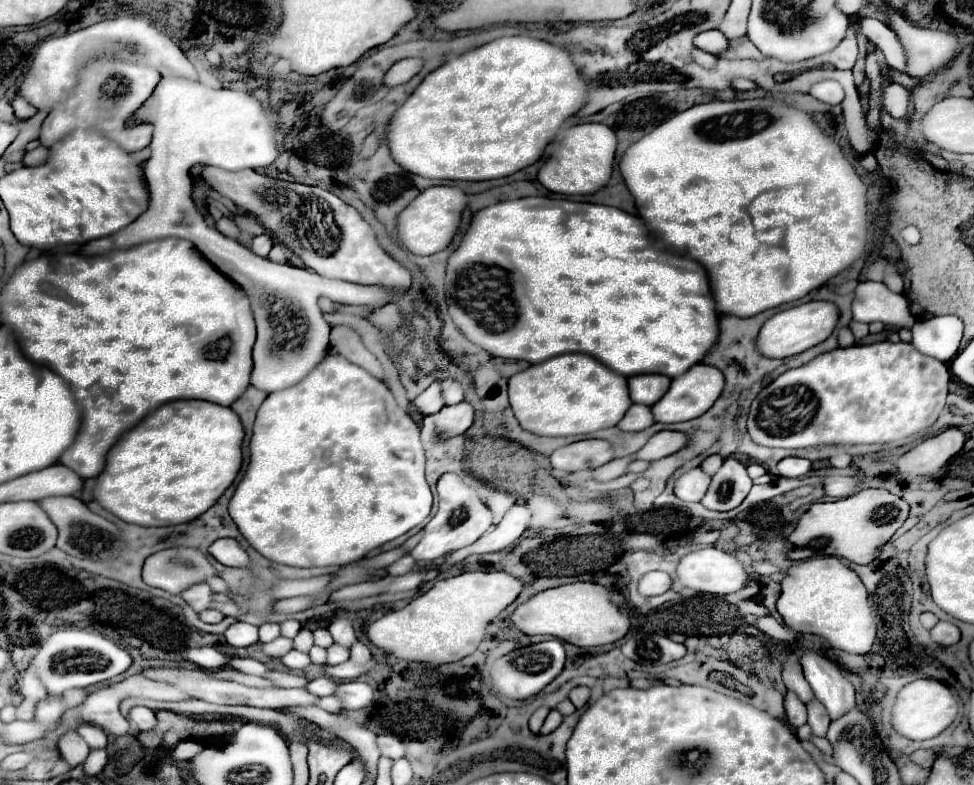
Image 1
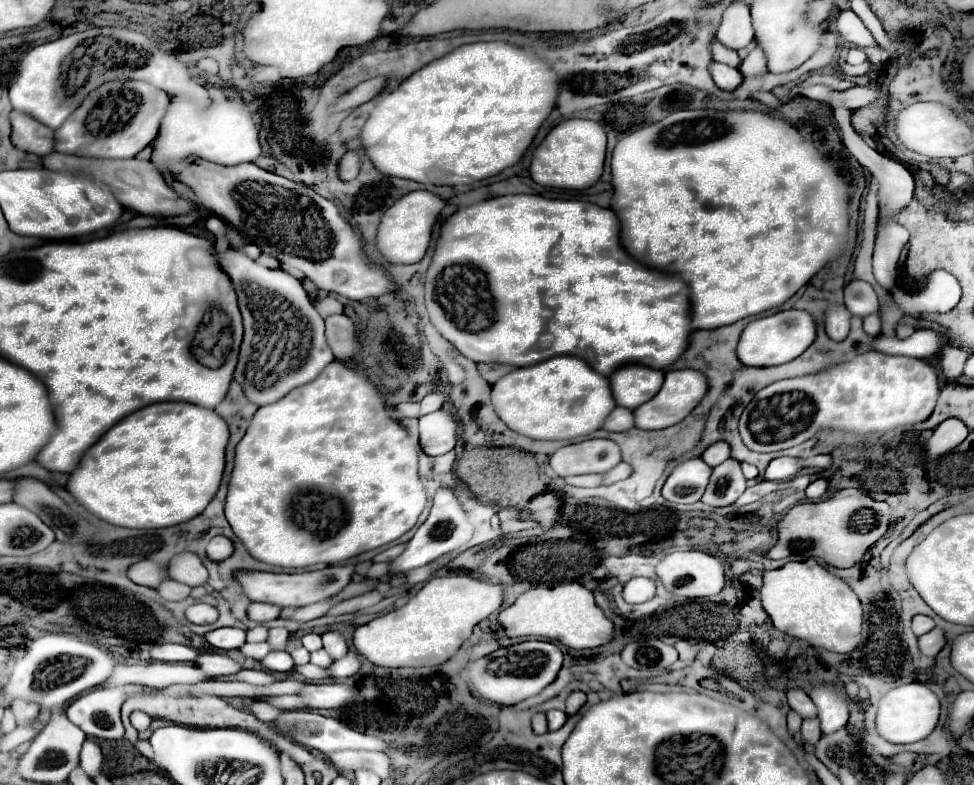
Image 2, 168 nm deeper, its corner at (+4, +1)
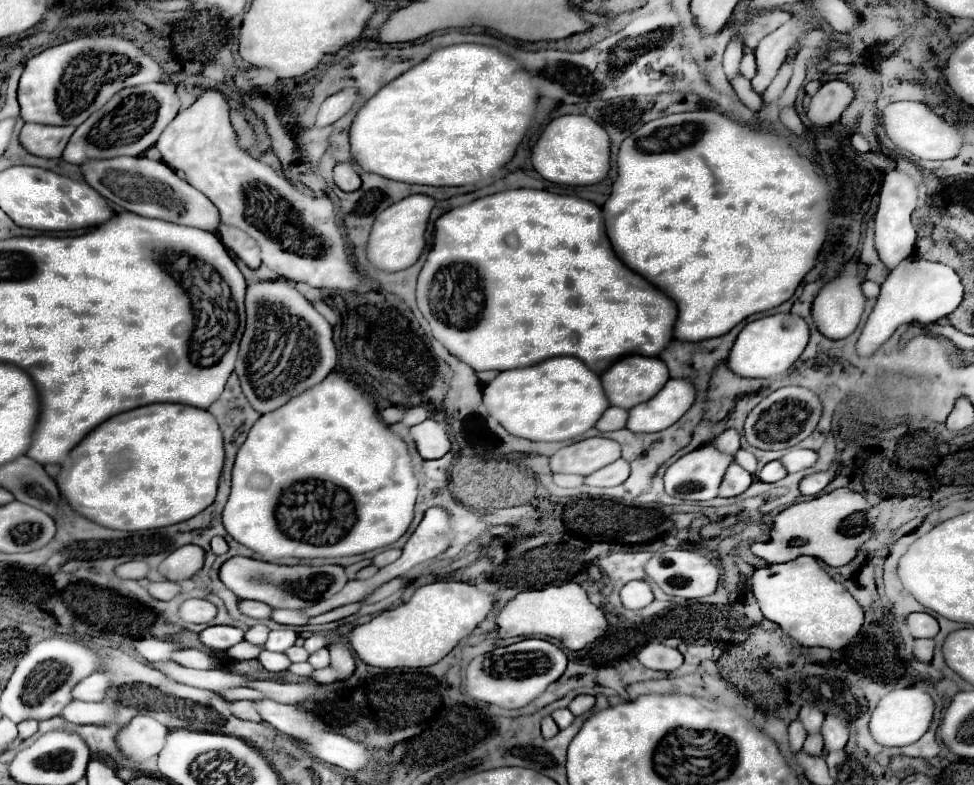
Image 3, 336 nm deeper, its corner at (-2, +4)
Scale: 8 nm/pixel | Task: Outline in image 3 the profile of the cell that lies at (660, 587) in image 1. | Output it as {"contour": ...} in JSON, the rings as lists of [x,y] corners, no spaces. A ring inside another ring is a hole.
{"contour":[[[633,580],[625,584],[621,590],[621,602],[625,608],[639,610],[639,608],[645,608],[651,600],[653,600],[651,584],[645,580]]]}

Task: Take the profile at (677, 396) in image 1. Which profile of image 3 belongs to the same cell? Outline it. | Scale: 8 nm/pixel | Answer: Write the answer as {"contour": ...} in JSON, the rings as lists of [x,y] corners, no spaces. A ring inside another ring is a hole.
{"contour":[[[671,378],[655,398],[629,410],[631,432],[661,432],[673,426],[695,402],[695,386],[685,378]]]}

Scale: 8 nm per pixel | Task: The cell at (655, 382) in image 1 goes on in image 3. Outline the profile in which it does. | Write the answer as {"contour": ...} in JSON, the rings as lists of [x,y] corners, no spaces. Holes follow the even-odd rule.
{"contour":[[[645,356],[621,358],[601,374],[601,382],[611,406],[621,406],[625,410],[653,398],[667,380],[669,370],[665,362]]]}

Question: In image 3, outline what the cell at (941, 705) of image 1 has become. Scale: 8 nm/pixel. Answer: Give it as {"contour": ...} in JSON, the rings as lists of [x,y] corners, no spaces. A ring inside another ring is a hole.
{"contour":[[[917,686],[899,688],[881,698],[879,706],[875,708],[871,716],[869,728],[871,728],[873,738],[883,746],[907,746],[907,744],[917,742],[929,730],[933,712],[935,712],[935,702],[925,690]]]}

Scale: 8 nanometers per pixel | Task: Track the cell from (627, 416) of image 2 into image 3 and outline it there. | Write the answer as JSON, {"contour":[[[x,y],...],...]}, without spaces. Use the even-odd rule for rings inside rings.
{"contour":[[[611,406],[611,408],[607,408],[605,414],[599,418],[599,422],[595,424],[595,428],[597,428],[599,432],[621,430],[621,428],[625,428],[627,418],[629,418],[629,412],[627,412],[627,410],[621,410],[621,408],[617,408],[617,406]]]}

